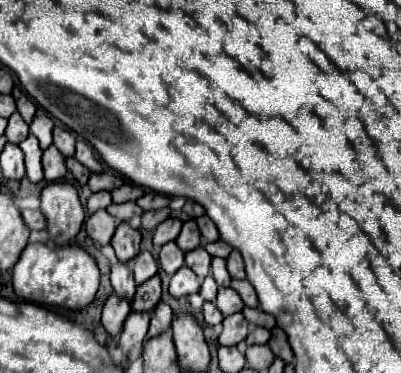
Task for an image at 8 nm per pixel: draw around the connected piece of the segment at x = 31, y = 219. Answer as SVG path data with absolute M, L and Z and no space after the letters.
M22 210L22 218L30 230L44 230L46 220L40 210Z

